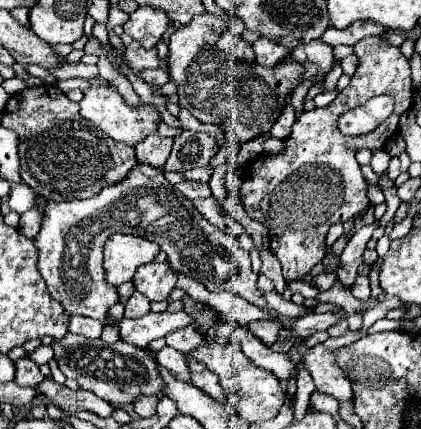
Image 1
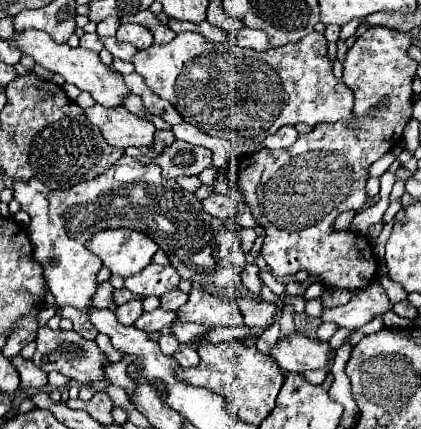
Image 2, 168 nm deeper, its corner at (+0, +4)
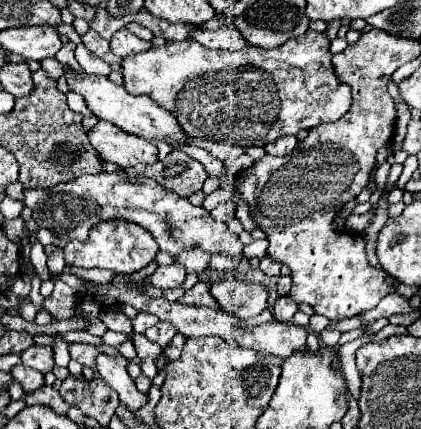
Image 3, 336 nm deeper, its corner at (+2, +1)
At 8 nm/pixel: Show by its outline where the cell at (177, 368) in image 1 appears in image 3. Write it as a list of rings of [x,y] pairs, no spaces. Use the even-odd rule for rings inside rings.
[[[158,322],[156,326],[146,330],[146,338],[154,344],[158,344],[160,348],[166,348],[170,344],[170,340],[176,336],[176,328],[170,322]]]

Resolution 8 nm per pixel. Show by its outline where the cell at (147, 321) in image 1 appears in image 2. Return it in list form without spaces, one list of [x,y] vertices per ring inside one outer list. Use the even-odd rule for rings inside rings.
[[[156,309],[156,311],[150,311],[150,313],[142,313],[140,319],[134,323],[134,327],[142,329],[146,333],[154,333],[154,331],[160,331],[162,327],[166,327],[166,325],[170,325],[174,321],[178,321],[174,311]]]

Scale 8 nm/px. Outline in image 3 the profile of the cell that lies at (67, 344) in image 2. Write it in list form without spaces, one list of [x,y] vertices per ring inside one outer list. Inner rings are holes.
[[[32,346],[22,352],[22,364],[40,370],[42,374],[52,372],[54,364],[54,348],[52,346]]]

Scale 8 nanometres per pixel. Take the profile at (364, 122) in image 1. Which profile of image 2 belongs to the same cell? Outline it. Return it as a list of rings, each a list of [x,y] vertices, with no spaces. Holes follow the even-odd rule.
[[[180,33],[168,45],[152,45],[144,51],[138,51],[132,59],[134,71],[144,77],[144,83],[152,93],[166,99],[176,107],[184,121],[202,129],[212,137],[222,137],[232,143],[252,139],[264,141],[268,135],[278,131],[284,125],[320,125],[336,123],[352,117],[352,91],[334,77],[332,61],[326,53],[326,37],[322,33],[310,33],[298,43],[288,43],[284,47],[270,47],[266,51],[237,48],[237,54],[223,50],[223,45],[211,43],[198,33]]]

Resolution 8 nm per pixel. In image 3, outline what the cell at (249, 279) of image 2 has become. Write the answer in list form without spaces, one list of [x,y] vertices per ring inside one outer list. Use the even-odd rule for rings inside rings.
[[[212,256],[212,262],[210,262],[210,266],[218,270],[236,270],[238,264],[240,264],[238,260],[232,260],[228,256]]]

